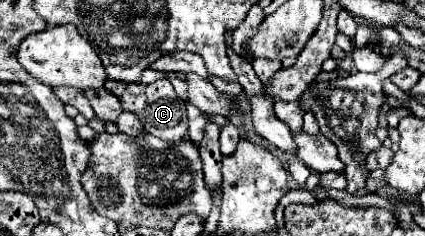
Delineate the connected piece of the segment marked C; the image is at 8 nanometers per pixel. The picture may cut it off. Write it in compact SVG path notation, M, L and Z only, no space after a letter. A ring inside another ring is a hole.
M159 79L155 83L143 85L143 83L123 83L123 81L105 81L105 89L109 89L117 99L121 99L123 111L135 113L145 131L149 131L155 137L161 137L165 141L179 141L181 137L187 137L187 113L183 99L175 93L173 85L167 79Z

